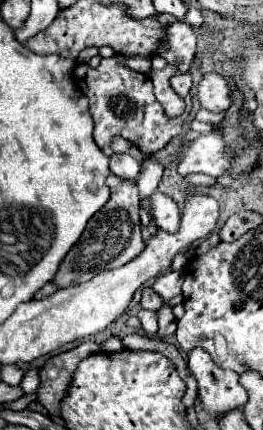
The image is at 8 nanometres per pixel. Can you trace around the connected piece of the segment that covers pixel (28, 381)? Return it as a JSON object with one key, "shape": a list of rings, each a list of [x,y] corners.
{"shape":[[[31,369],[25,374],[20,386],[22,385],[25,394],[31,394],[38,389],[39,383],[40,376],[38,369]]]}

